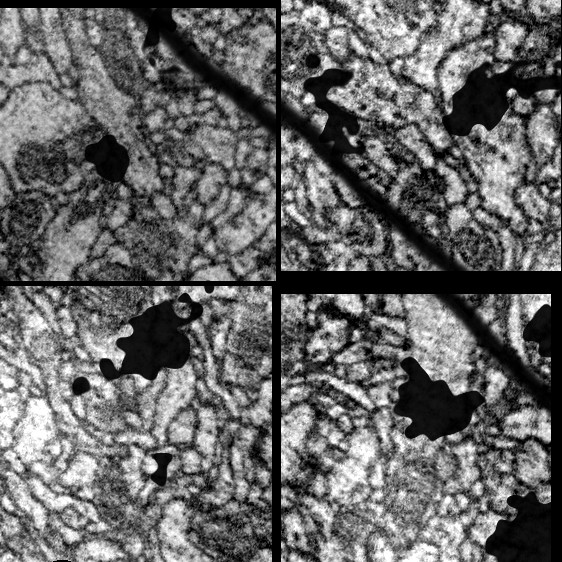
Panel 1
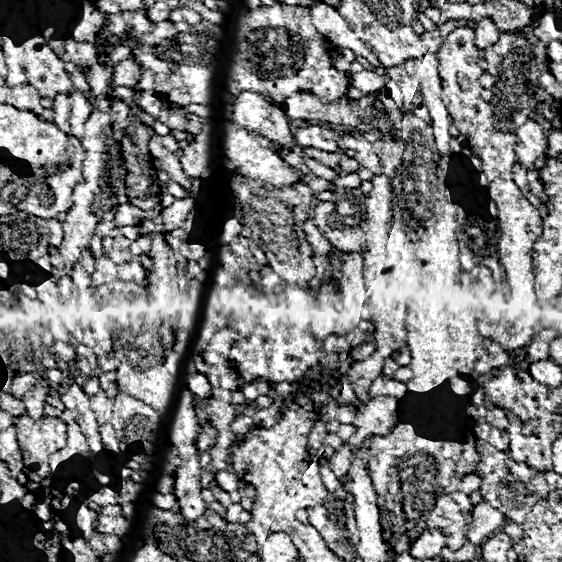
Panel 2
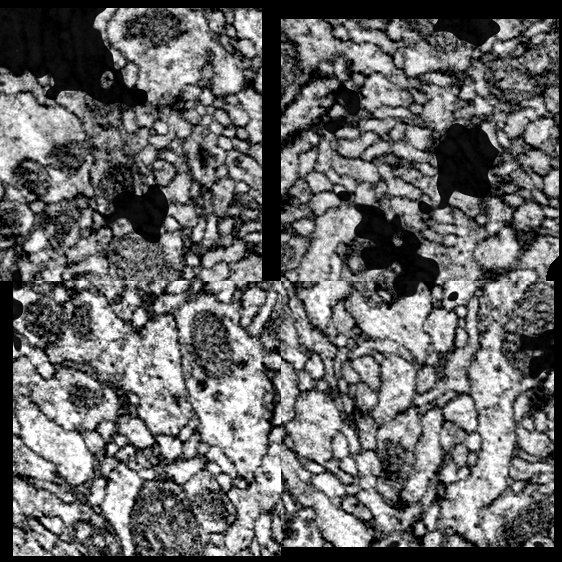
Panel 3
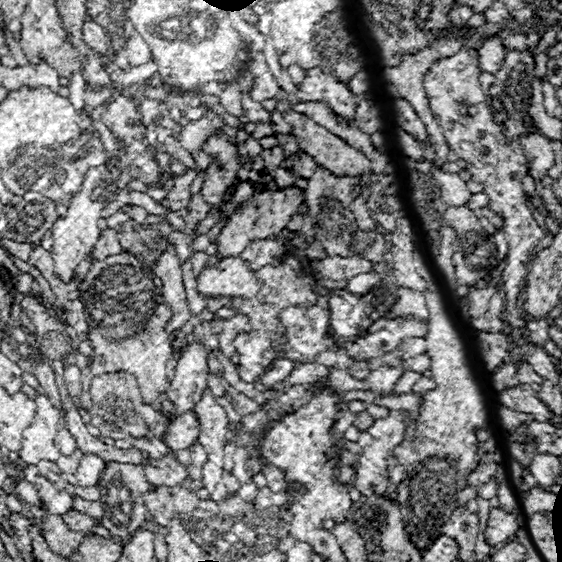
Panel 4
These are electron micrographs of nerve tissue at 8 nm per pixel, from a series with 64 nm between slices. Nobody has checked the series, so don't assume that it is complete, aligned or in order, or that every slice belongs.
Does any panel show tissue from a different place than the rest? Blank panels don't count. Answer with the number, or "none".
none

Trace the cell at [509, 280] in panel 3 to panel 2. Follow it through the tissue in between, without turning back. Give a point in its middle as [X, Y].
[495, 550]

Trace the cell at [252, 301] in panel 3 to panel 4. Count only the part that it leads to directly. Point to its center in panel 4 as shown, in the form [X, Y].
[492, 53]

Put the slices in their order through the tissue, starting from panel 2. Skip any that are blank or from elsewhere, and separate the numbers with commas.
2, 4, 1, 3

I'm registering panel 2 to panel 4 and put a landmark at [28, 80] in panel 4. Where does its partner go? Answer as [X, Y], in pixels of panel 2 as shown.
[13, 96]

